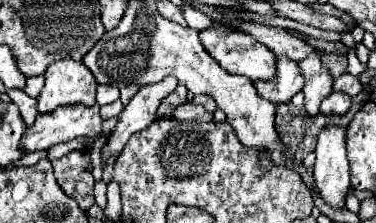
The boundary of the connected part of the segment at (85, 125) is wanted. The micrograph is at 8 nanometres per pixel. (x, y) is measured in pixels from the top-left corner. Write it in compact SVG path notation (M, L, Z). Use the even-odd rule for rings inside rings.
M71 104L71 106L61 106L49 114L39 114L35 124L27 128L23 140L21 140L21 148L25 152L35 152L35 150L47 150L59 142L69 142L73 138L79 136L99 136L101 132L101 114L99 114L99 104L95 106L85 106L85 104Z

